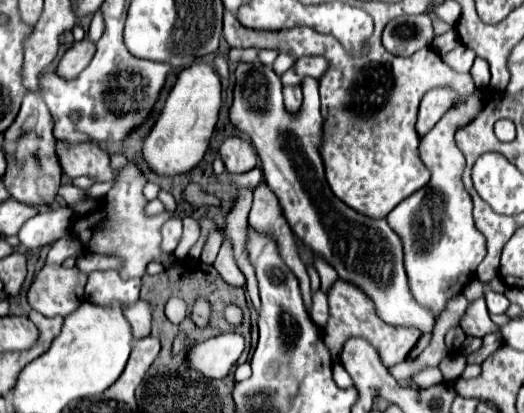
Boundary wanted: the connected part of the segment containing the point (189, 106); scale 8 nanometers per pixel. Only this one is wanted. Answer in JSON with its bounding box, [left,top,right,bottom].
[144,63,220,177]

